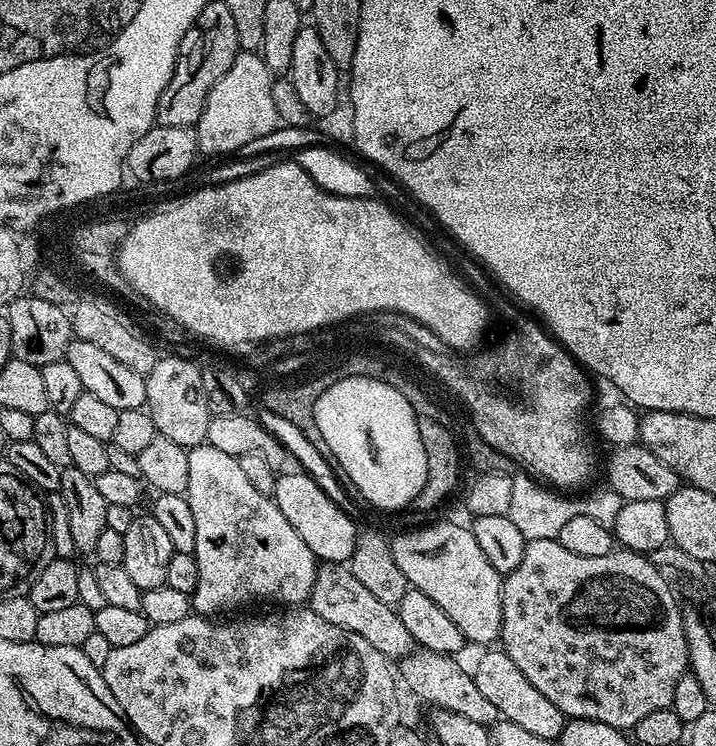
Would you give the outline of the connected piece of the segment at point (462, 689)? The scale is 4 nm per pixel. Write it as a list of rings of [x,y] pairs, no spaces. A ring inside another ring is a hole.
[[[413,650],[403,657],[398,664],[398,676],[404,684],[420,700],[425,700],[432,708],[450,710],[454,714],[462,714],[485,726],[495,725],[501,719],[498,710],[478,690],[475,679],[464,668],[460,668],[459,659],[443,656],[437,652]]]

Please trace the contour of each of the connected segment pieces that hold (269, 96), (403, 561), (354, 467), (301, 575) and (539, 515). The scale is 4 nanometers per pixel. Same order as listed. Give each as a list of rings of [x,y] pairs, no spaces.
[[[241,51],[234,58],[234,66],[214,82],[214,90],[206,98],[206,106],[202,110],[202,118],[196,123],[196,146],[201,153],[208,156],[224,156],[227,152],[240,152],[248,143],[270,134],[278,127],[276,111],[274,110],[274,94],[272,82],[274,74],[266,66],[263,56],[255,52]]]
[[[432,524],[429,528],[416,528],[390,540],[394,562],[406,574],[411,587],[422,590],[430,602],[438,602],[442,611],[462,630],[465,641],[492,646],[500,639],[502,606],[500,585],[502,573],[494,570],[482,554],[471,531],[460,524]]]
[[[346,380],[337,388],[331,388],[321,412],[322,437],[329,447],[328,456],[336,459],[336,468],[350,474],[351,481],[358,486],[361,497],[369,500],[376,508],[392,512],[413,503],[417,494],[426,486],[426,446],[422,446],[420,422],[415,410],[402,398],[398,390],[389,384],[373,380]]]
[[[207,442],[198,445],[197,448],[189,448],[188,457],[190,458],[190,486],[186,495],[190,502],[190,511],[194,514],[194,530],[196,531],[196,550],[194,555],[198,562],[198,586],[191,594],[193,609],[199,615],[212,618],[217,614],[231,613],[228,612],[231,608],[236,608],[239,604],[246,603],[247,600],[277,600],[280,603],[277,605],[280,606],[303,605],[312,595],[318,561],[316,555],[310,550],[310,546],[306,546],[306,542],[302,542],[302,537],[298,535],[298,530],[294,530],[294,526],[290,526],[290,522],[286,522],[282,510],[278,510],[275,499],[272,496],[258,494],[258,490],[254,490],[254,486],[250,486],[250,482],[246,479],[246,474],[243,472],[237,457],[222,454],[222,450],[214,450],[214,446],[210,446]]]
[[[521,472],[513,477],[511,485],[513,495],[510,497],[510,510],[507,516],[527,541],[557,539],[560,529],[574,516],[588,516],[604,526],[611,527],[625,502],[617,492],[609,488],[604,488],[602,492],[592,496],[581,495],[575,498],[563,496],[540,485],[527,473]]]

